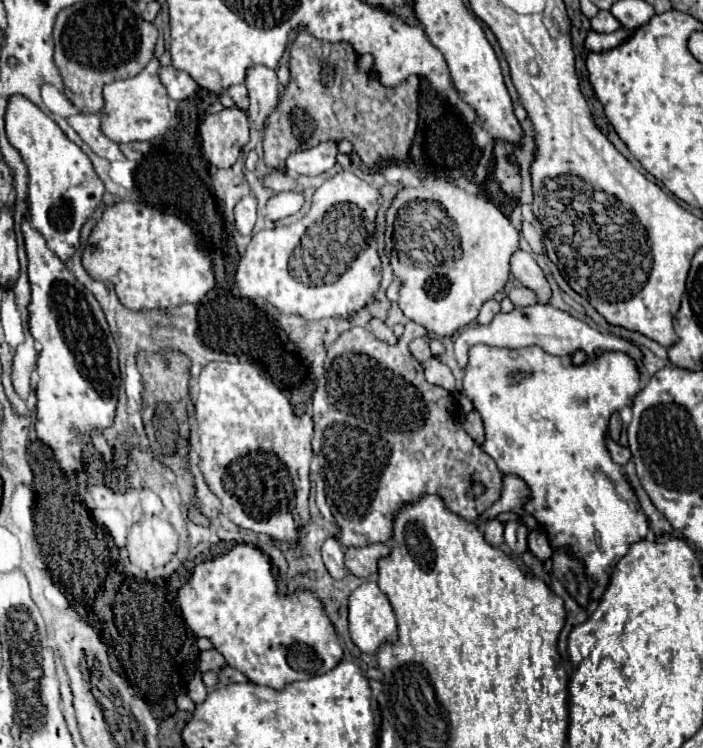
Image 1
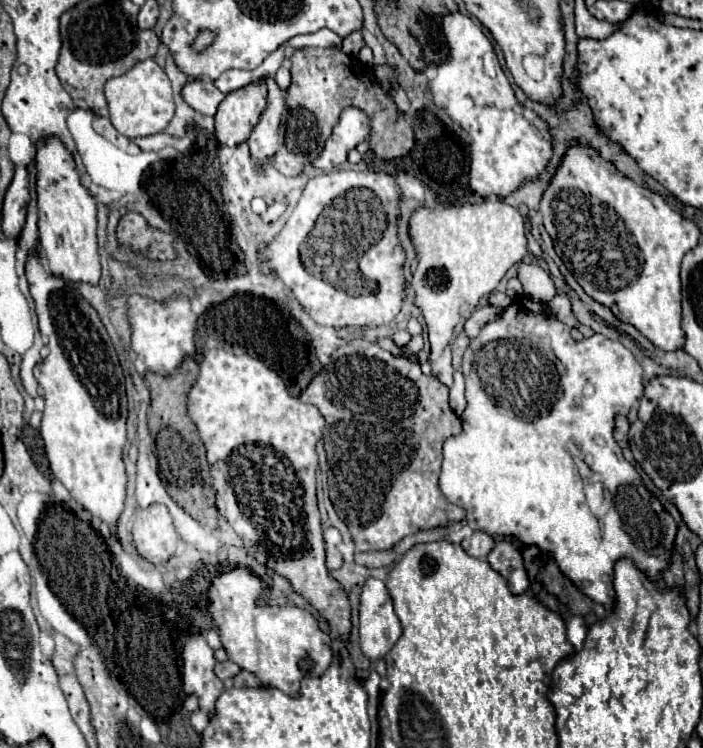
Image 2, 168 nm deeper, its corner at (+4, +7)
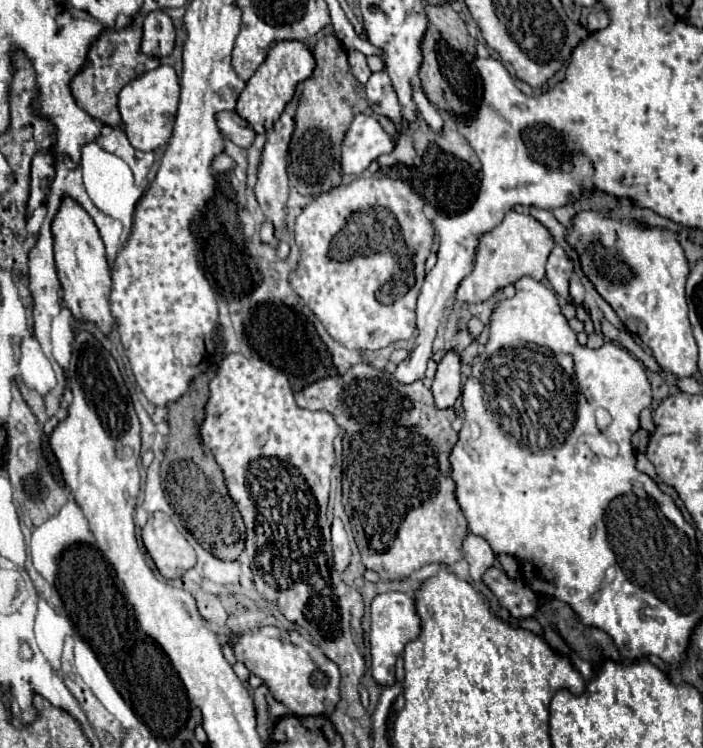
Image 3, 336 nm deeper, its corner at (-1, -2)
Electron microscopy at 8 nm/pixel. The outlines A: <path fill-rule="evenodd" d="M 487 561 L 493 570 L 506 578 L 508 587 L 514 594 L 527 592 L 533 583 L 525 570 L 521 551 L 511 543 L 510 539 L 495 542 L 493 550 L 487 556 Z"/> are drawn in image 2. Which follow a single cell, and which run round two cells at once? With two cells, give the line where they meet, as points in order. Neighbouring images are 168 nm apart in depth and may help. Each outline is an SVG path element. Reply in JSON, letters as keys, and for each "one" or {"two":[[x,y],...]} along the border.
{"A":"one"}

